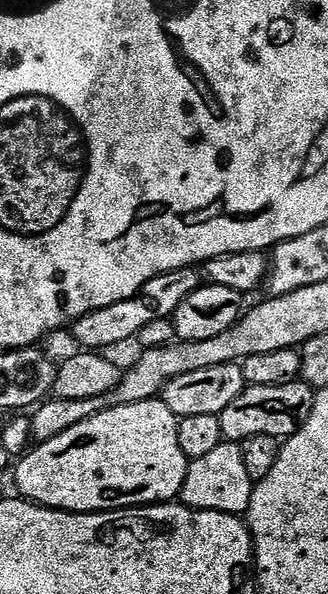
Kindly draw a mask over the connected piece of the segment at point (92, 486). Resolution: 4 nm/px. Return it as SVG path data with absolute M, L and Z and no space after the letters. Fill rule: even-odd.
M157 397L138 401L130 405L118 405L105 411L100 411L94 417L86 417L86 421L78 421L78 425L70 425L66 433L58 433L58 437L50 437L50 441L36 443L19 460L16 467L16 487L23 498L39 503L42 507L55 507L57 511L118 511L121 507L147 507L154 503L166 503L175 500L182 489L182 481L186 481L190 460L182 453L182 445L178 445L178 425L180 419L164 404L163 398Z

